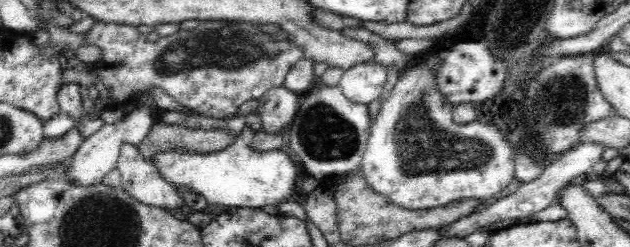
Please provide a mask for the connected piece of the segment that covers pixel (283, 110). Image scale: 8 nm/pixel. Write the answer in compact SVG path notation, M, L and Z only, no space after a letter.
M284 84L265 92L258 99L257 113L261 117L262 130L269 134L281 132L291 125L300 107L302 95L289 90Z

